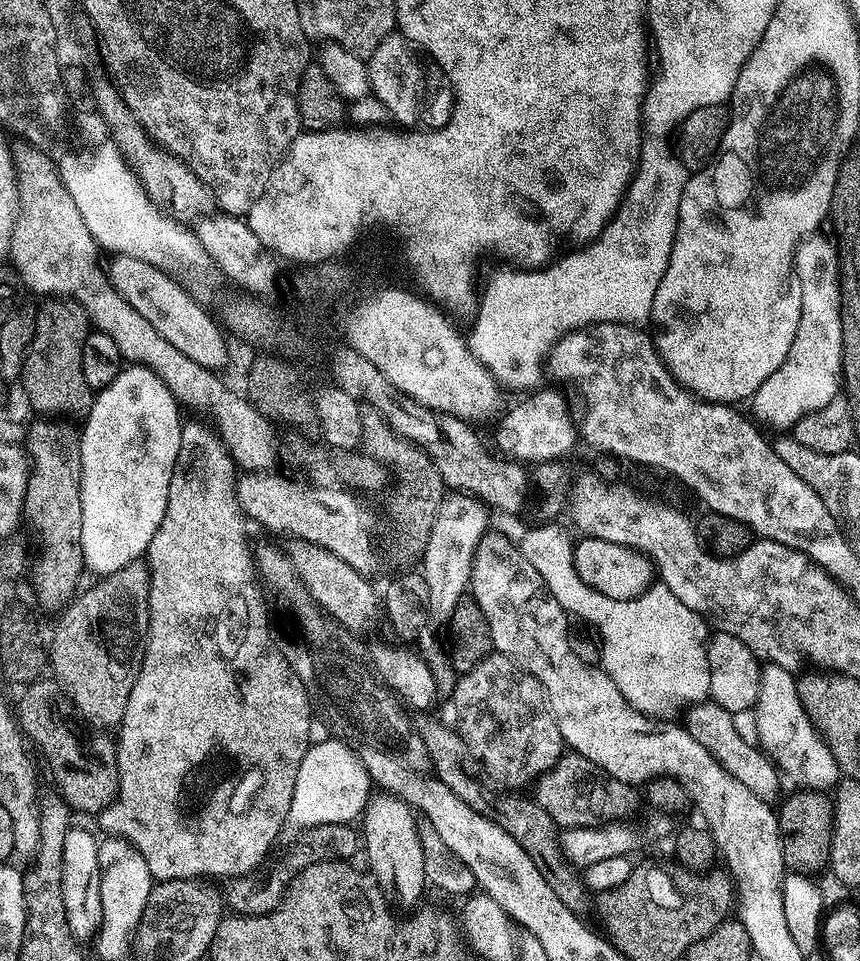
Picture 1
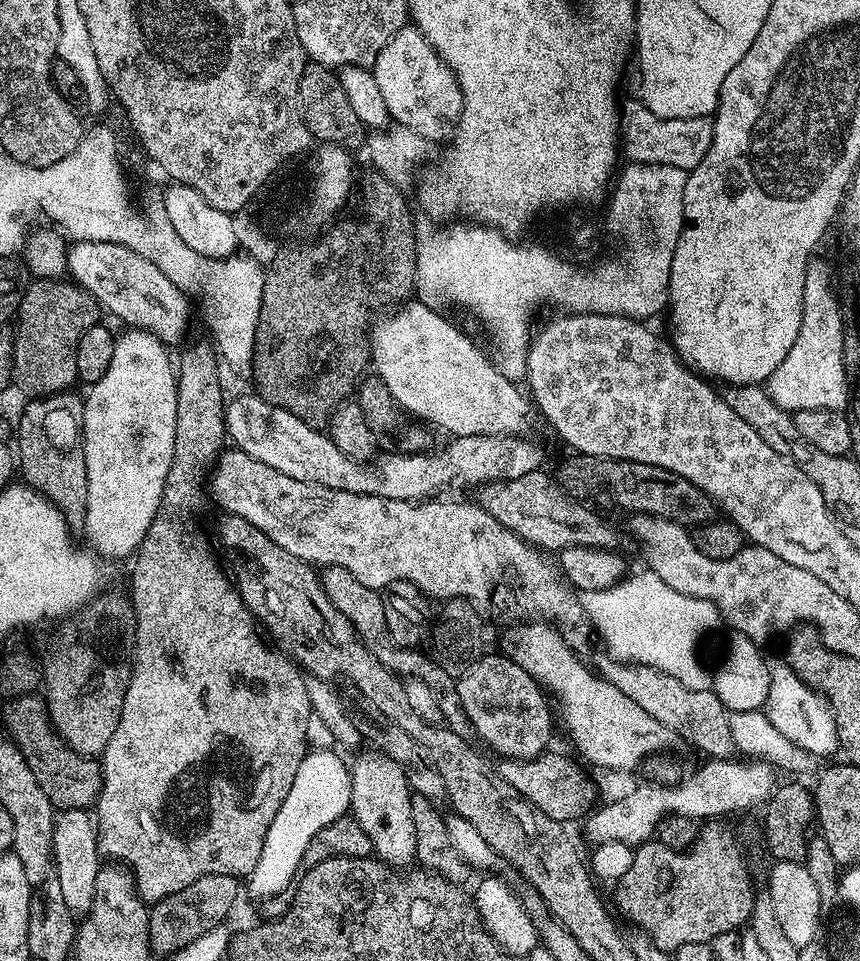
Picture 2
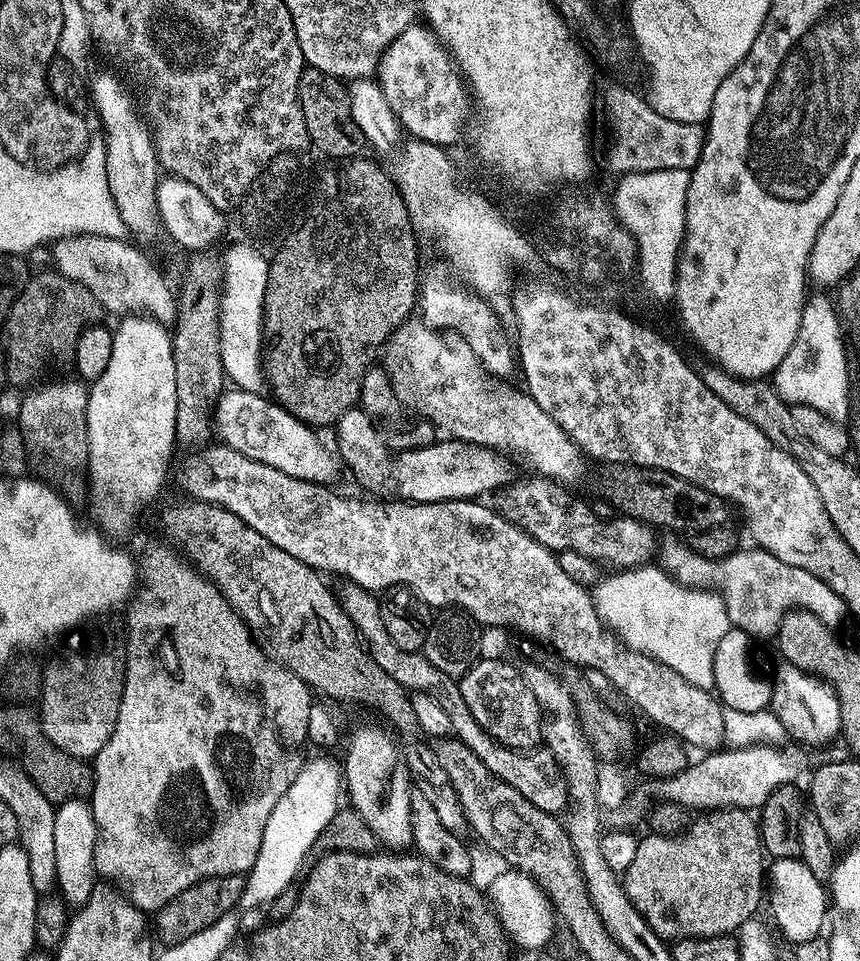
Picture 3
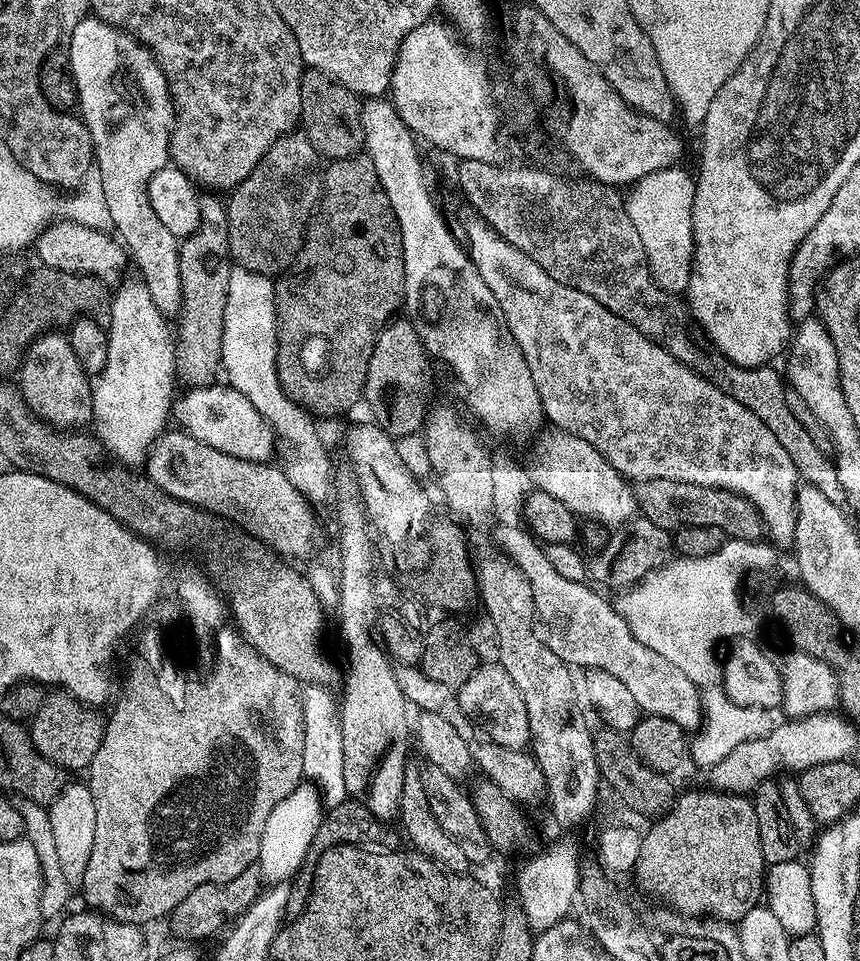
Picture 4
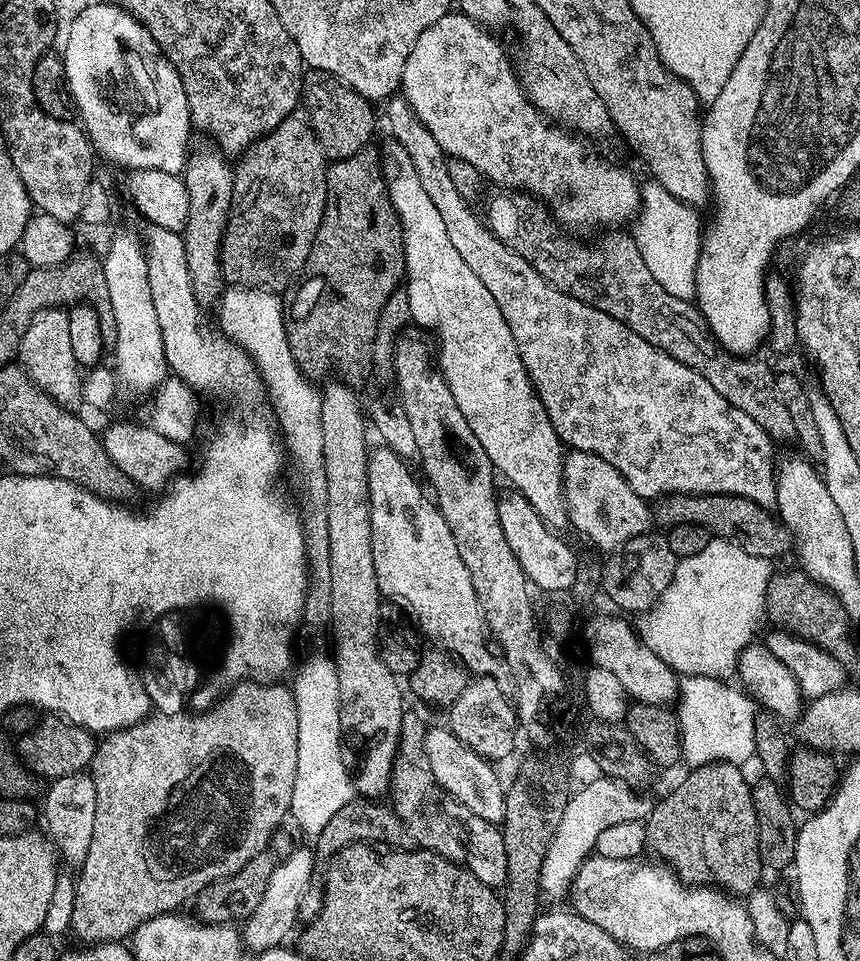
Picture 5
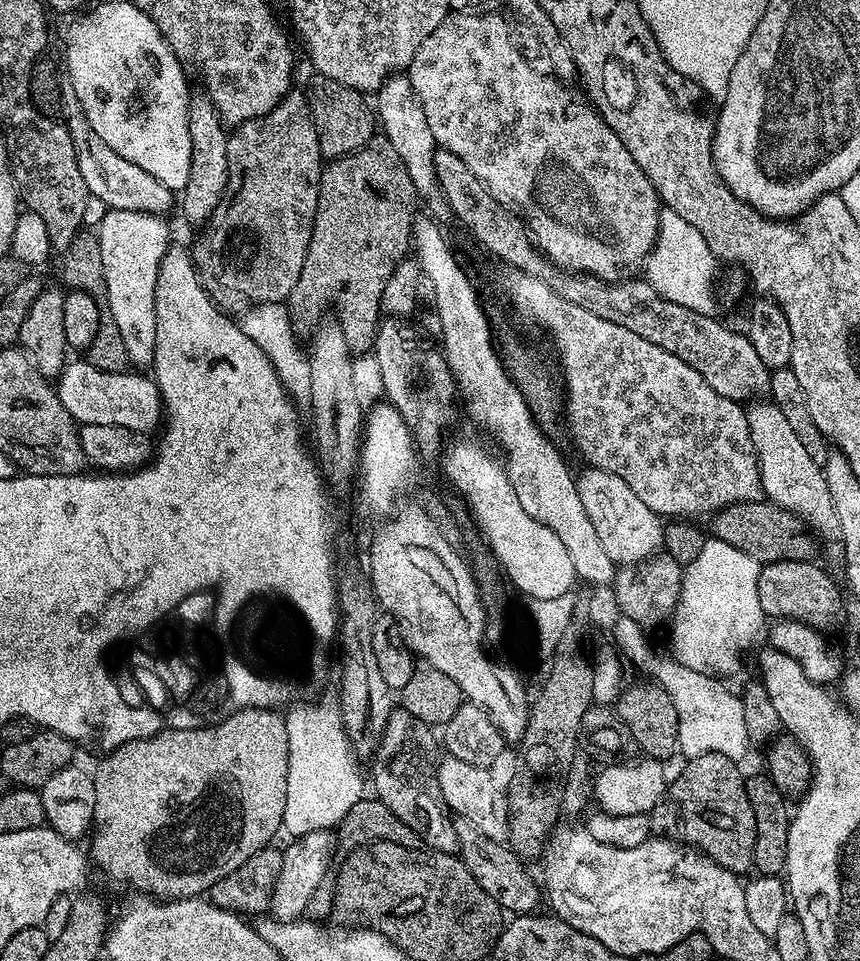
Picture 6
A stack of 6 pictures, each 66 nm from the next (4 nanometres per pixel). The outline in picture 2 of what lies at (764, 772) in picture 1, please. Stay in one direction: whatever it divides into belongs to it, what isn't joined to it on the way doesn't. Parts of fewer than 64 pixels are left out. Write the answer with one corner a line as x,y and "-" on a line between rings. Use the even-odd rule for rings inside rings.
601,654
597,658
594,668
603,679
618,686
618,690
622,690
622,694
626,694
631,700
638,702
638,706
642,706
642,710
646,710
646,714
650,714
654,718
658,718
658,722
670,726
670,730
674,730
683,743
685,740
686,743
693,744
698,751
705,752
705,757
726,760
736,752
734,738
730,734
730,713
727,708
722,706
715,691
690,690
686,686
682,686
682,682
678,682
678,678
670,678
670,674
660,672
656,668
646,667
644,664
629,664
623,660
616,660
607,654

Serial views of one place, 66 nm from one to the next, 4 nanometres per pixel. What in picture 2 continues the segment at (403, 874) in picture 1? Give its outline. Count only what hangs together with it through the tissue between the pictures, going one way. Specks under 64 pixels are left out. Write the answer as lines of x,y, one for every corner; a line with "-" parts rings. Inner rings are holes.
369,750
350,764
352,777
351,815
370,834
373,853
389,866
413,863
416,860
416,839
412,798
414,792
408,785
403,764
394,762
380,750

